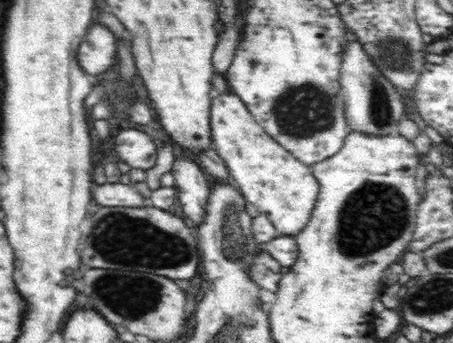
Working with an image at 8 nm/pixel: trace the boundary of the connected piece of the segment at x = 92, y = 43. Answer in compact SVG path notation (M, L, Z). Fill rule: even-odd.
M92 25L78 47L77 61L87 75L103 73L115 55L115 36L105 25Z

